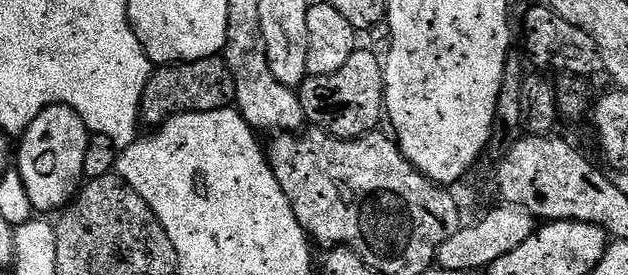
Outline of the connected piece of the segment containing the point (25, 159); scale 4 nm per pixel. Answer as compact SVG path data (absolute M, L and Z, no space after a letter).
M50 105L29 123L17 141L17 180L29 195L32 210L39 215L51 215L67 208L84 184L85 147L89 130L87 125L67 105Z

